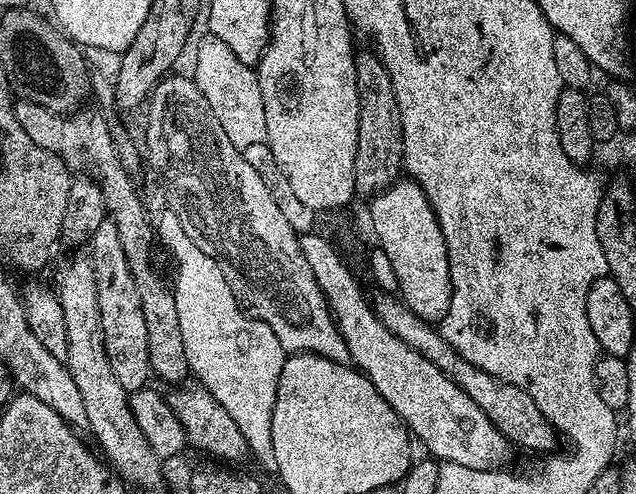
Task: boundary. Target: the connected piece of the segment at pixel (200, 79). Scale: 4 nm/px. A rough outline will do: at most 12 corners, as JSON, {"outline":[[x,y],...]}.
{"outline":[[201,41],[192,80],[227,139],[267,142],[254,66]]}

